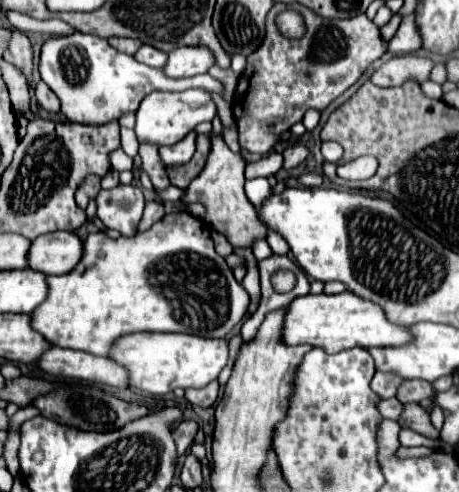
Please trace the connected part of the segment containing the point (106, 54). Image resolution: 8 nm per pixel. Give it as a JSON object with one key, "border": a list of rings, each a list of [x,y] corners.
{"border":[[[74,32],[72,36],[48,38],[40,54],[40,76],[50,86],[50,90],[60,98],[62,114],[80,124],[104,124],[118,120],[126,112],[136,112],[144,96],[156,90],[180,92],[188,88],[204,88],[216,94],[222,92],[222,84],[210,74],[200,74],[194,78],[166,78],[160,68],[150,68],[136,62],[132,56],[114,50],[108,40]]]}

